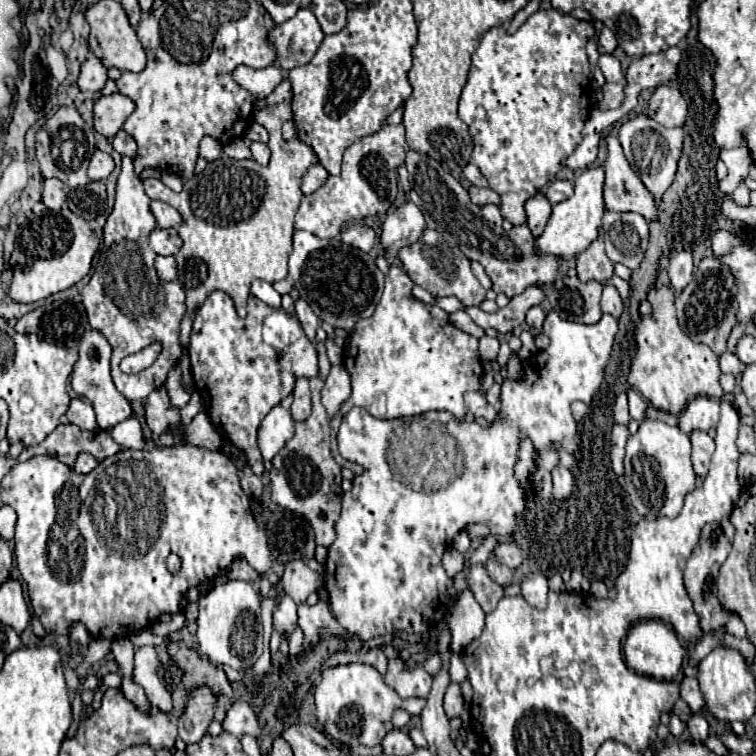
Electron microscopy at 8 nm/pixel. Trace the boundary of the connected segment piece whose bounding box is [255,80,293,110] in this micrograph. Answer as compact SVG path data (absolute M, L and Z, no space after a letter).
M283 80L267 98L263 98L263 100L257 100L257 106L255 106L255 110L259 110L261 106L265 106L265 104L277 104L277 102L283 102L283 100L287 100L287 102L291 102L291 98L293 98L293 90L291 90L291 82L289 80Z

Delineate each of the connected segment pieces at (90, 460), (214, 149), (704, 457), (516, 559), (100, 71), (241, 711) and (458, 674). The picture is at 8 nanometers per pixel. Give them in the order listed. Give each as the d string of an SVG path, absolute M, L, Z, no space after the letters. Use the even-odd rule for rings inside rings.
M79 454L79 458L77 458L77 466L75 466L75 472L77 472L77 474L89 474L91 470L95 470L97 464L99 464L99 462L97 462L91 454Z
M203 138L201 140L201 158L205 158L207 162L215 162L215 160L219 160L221 158L221 152L223 152L223 146L217 142L217 140L213 140L213 138Z
M695 430L691 434L691 444L693 444L693 468L695 468L695 474L705 478L709 474L709 464L711 464L711 456L715 452L715 442L713 442L713 438L709 438L707 432Z
M499 544L499 546L495 546L493 554L497 556L497 560L501 564L509 566L511 570L517 570L523 564L523 554L517 544Z
M89 52L85 64L81 66L81 76L79 76L79 88L83 92L101 92L107 82L107 68L103 62Z
M249 700L233 702L233 706L227 710L227 716L223 720L223 728L225 728L225 732L229 732L237 738L243 734L251 734L251 736L259 738L259 734L261 734L257 712L253 710Z
M453 654L451 656L451 666L449 666L449 676L455 682L463 682L467 678L467 668L463 664L463 656L461 654Z

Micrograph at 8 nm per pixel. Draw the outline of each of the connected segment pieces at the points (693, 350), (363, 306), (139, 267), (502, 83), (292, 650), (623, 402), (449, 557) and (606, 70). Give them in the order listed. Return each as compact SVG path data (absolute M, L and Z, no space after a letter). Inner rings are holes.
M669 286L653 288L647 294L651 312L641 316L635 326L635 354L629 366L627 382L637 390L651 406L665 410L669 414L681 414L689 400L697 396L721 398L723 390L719 386L719 362L709 346L693 342L685 332L681 332L675 316L675 292Z
M297 230L293 236L289 276L293 278L299 296L311 306L319 320L345 332L351 332L359 318L369 318L375 312L385 284L385 276L377 268L373 252L361 252L335 238L329 242L303 230Z
M123 156L123 170L117 178L117 196L113 212L109 214L105 228L103 228L103 242L105 252L99 260L97 270L93 272L91 280L83 286L83 306L93 328L99 328L109 344L113 346L111 356L111 376L117 390L129 402L143 402L153 390L165 384L167 372L177 366L181 356L179 346L179 324L185 312L185 292L163 292L163 284L155 272L155 252L149 250L149 234L155 230L157 222L149 210L149 196L143 190L141 180L133 170L133 160ZM153 340L163 344L163 352L155 360L153 366L141 370L139 374L123 374L119 370L119 362L143 350Z
M553 8L549 10L539 10L537 14L533 14L525 24L521 24L517 28L517 32L509 34L503 26L495 26L491 30L487 30L483 36L481 36L481 42L479 42L479 48L473 52L473 64L471 64L471 70L469 70L469 80L463 88L463 94L461 94L461 100L459 100L459 118L469 126L469 132L473 136L473 154L471 154L471 160L479 166L481 174L487 178L487 184L489 188L493 188L499 196L501 196L501 214L503 218L507 218L513 226L519 226L519 224L525 224L527 222L527 214L525 214L525 202L529 198L533 198L537 192L541 192L543 186L547 186L555 176L557 172L561 170L561 158L569 156L575 146L581 142L581 130L583 130L583 124L589 116L589 82L591 82L591 68L589 68L589 58L587 58L587 40L595 36L595 28L591 22L581 22L581 20L575 20L573 16L565 16Z
M297 625L293 634L290 636L289 653L291 656L297 656L303 649L303 633L301 628Z
M619 394L615 400L613 418L615 418L615 424L627 424L631 420L629 412L627 412L627 396L625 394Z
M447 550L445 556L443 556L443 566L445 566L445 572L449 578L455 578L455 574L463 568L463 554L459 554L457 550Z
M601 54L597 64L599 64L599 68L601 68L601 72L603 72L603 76L605 76L607 82L615 82L617 84L617 82L625 80L621 64L619 64L619 60L613 54Z

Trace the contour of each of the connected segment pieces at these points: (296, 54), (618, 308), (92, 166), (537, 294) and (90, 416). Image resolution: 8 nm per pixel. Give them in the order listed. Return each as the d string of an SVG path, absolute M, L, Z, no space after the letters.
M309 8L299 10L289 22L275 26L269 32L269 42L277 50L275 66L291 70L307 64L319 50L325 34Z
M613 286L603 288L601 310L603 310L603 314L611 314L611 316L615 316L615 318L621 316L621 312L623 312L623 302L621 302L619 292L617 292Z
M95 150L91 162L89 162L89 178L91 180L105 180L113 172L115 164L113 158L101 150Z
M531 286L529 290L525 290L525 294L519 294L519 296L511 298L511 302L505 308L501 308L501 310L497 310L493 314L485 314L477 306L469 306L469 308L465 308L465 312L483 330L495 328L499 334L509 334L517 326L523 324L525 314L529 312L529 308L533 308L533 306L537 306L541 302L543 302L543 288Z
M79 398L71 400L69 410L67 410L67 414L65 414L65 416L69 418L69 422L71 422L71 424L79 426L81 430L95 430L95 428L97 428L93 406L85 404L85 402L83 402L83 400L79 400Z

